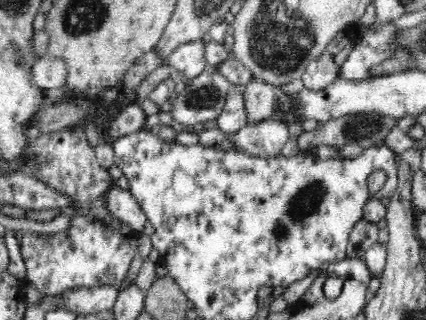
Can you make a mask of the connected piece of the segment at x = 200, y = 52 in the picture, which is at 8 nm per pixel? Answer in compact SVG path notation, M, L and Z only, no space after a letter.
M202 39L179 45L169 56L168 67L173 73L181 73L181 79L194 79L206 68L204 58L204 43Z

